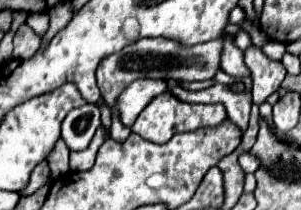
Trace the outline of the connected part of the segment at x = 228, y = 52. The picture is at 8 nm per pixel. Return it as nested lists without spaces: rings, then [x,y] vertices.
[[[231,35],[223,37],[223,41],[225,41],[225,47],[223,47],[223,63],[221,63],[221,69],[235,78],[249,77],[251,74],[249,69],[245,67],[243,51],[233,45]]]

